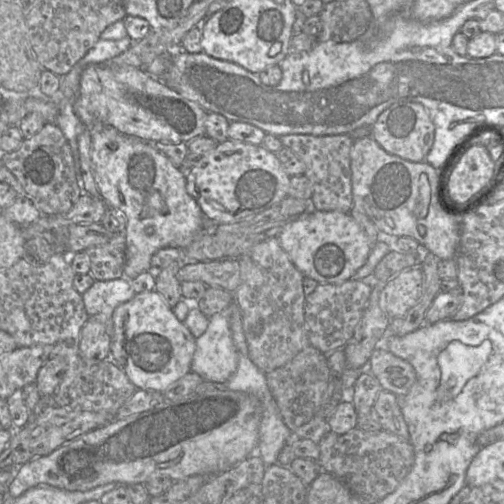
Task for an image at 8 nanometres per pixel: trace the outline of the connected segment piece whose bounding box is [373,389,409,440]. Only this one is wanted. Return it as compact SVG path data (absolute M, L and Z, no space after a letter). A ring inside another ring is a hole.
M381 390L373 405L382 430L409 440L407 424L399 406L399 397L392 392Z

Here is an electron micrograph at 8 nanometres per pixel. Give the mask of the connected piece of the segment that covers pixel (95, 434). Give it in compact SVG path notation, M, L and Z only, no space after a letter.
M225 390L217 393L203 393L192 394L182 397L180 399L166 399L163 403L157 405L151 410L128 416L124 419L113 421L95 430L83 433L74 439L65 442L52 453L34 458L16 468L15 475L11 482L8 484L7 494L12 497L18 497L29 488L39 485L49 485L56 488L69 490L69 491L88 491L97 486L108 483L119 483L119 485L128 484L141 484L147 481L150 477L168 476L174 482L185 480L189 477L196 475L216 476L223 473L230 468L238 465L244 459L249 457L250 453L254 451L259 442L259 426L261 422L262 406L259 399L245 392Z

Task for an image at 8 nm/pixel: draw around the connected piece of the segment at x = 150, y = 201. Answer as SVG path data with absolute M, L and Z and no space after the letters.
M112 126L92 133L92 172L100 197L108 208L123 211L127 217L125 227L126 262L124 277L134 279L139 274L152 269L152 257L161 248L184 249L204 230L203 212L186 190L186 172L175 166L168 157L156 149L152 143L135 136L120 133Z

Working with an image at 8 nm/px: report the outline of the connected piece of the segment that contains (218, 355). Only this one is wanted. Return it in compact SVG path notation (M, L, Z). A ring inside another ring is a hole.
M229 305L224 310L212 316L206 331L196 338L196 349L191 371L199 374L204 381L224 383L237 369L238 354L230 328L231 315L232 306Z

